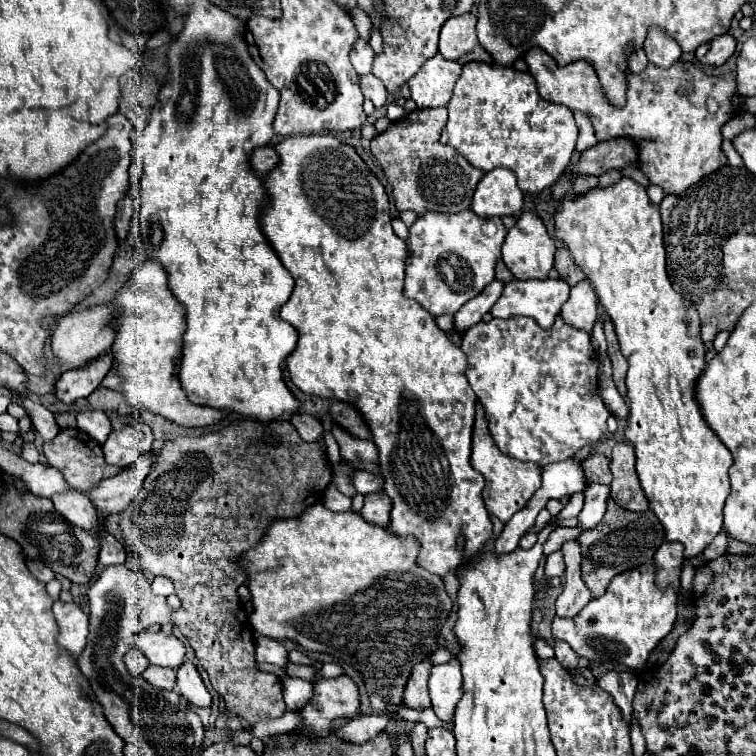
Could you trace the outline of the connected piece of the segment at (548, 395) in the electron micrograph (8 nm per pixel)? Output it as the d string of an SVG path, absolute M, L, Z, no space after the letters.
M560 315L550 329L542 329L530 317L480 321L462 335L460 347L470 363L466 371L470 387L484 407L492 441L504 455L532 461L544 469L550 463L574 457L576 451L594 445L606 433L606 417L610 413L598 395L598 357L590 335L566 325Z

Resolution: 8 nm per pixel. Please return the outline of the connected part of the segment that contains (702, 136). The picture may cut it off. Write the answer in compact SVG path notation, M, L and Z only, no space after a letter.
M538 47L526 51L524 61L538 83L542 99L564 105L570 111L586 113L596 129L596 135L604 135L600 139L606 139L606 135L608 139L634 137L640 147L640 169L646 173L650 183L660 185L666 195L684 193L692 183L698 183L704 175L726 163L720 149L720 127L732 117L730 97L736 95L736 79L732 75L712 77L694 63L684 61L678 61L670 69L648 65L642 73L628 75L626 107L614 109L606 101L590 63L574 61L562 69L550 55L544 53L544 49Z

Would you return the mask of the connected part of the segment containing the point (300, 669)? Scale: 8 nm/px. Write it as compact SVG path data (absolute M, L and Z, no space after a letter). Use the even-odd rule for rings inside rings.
M286 663L286 673L290 677L300 677L306 681L312 681L316 675L316 667L308 667L308 665L294 665L294 663Z

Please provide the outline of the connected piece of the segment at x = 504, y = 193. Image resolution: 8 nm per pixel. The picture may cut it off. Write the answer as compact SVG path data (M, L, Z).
M492 169L484 173L480 179L474 197L472 197L472 211L486 219L486 217L504 217L512 215L518 217L524 201L524 193L516 185L516 177L508 169Z

